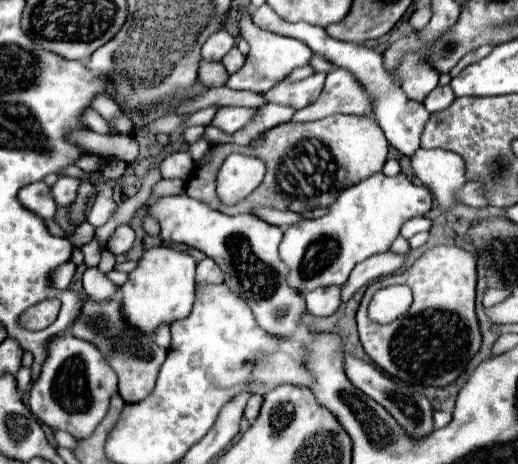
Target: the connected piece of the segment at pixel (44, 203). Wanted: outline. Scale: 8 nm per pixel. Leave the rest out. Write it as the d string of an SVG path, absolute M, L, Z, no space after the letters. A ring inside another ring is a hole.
M35 182L35 184L21 188L19 190L19 202L27 210L35 212L37 216L41 216L45 220L53 218L55 212L57 212L57 204L51 198L51 188L45 182Z

